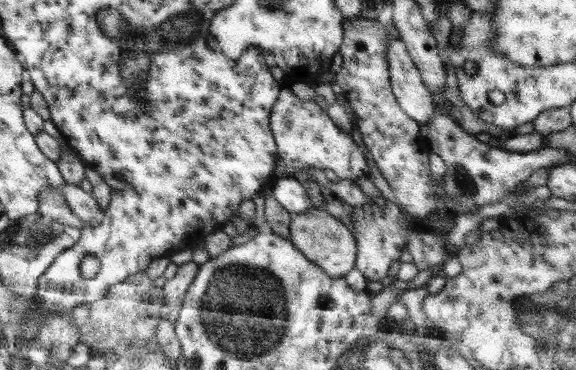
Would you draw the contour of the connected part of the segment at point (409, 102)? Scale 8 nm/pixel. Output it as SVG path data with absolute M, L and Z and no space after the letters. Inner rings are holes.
M391 41L387 50L391 88L399 108L419 125L426 124L438 112L436 97L423 84L403 41Z

